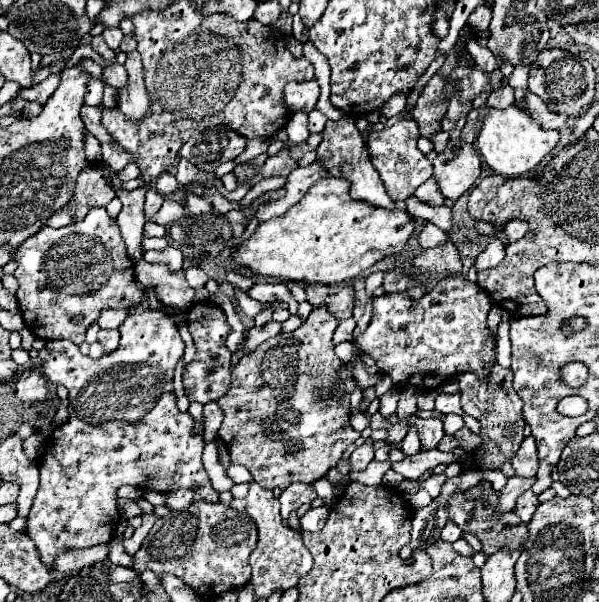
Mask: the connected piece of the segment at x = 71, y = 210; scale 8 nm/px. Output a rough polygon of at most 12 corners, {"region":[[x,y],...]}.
{"region":[[100,168],[78,174],[72,200],[48,220],[62,228],[84,220],[116,194]]}

